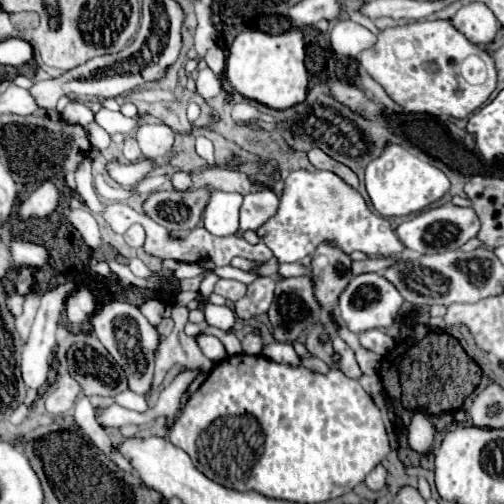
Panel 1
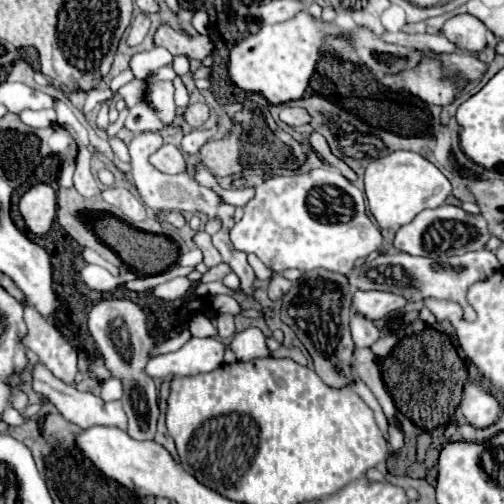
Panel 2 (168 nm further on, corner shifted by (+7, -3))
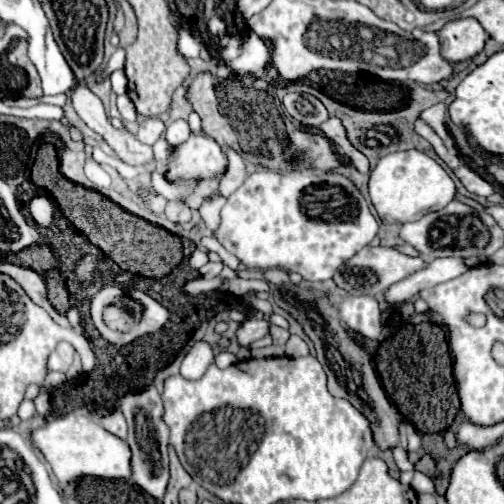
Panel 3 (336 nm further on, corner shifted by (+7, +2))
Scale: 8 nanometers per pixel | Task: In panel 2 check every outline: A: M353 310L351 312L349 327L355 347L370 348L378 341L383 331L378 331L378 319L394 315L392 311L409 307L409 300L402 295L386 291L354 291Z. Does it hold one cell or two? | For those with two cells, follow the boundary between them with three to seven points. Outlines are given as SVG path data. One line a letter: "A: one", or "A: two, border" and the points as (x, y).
A: two, border (352, 310), (365, 317), (377, 323)

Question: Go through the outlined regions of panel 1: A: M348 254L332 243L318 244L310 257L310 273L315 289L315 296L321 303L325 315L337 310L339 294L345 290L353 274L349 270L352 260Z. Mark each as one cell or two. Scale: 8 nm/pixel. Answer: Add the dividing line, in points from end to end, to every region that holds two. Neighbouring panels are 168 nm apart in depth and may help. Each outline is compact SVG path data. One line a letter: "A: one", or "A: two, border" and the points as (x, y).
A: one

